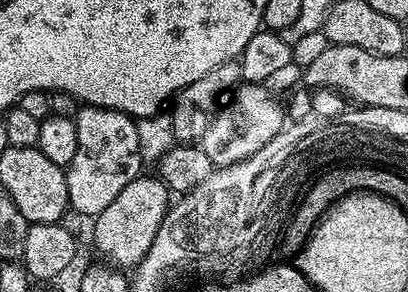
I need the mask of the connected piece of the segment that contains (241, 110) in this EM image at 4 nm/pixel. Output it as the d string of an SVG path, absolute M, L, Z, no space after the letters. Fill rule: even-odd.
M242 82L232 92L233 100L218 108L216 116L213 117L199 142L199 146L216 168L246 161L282 129L285 124L284 104L269 97L266 89L268 88L264 84Z

